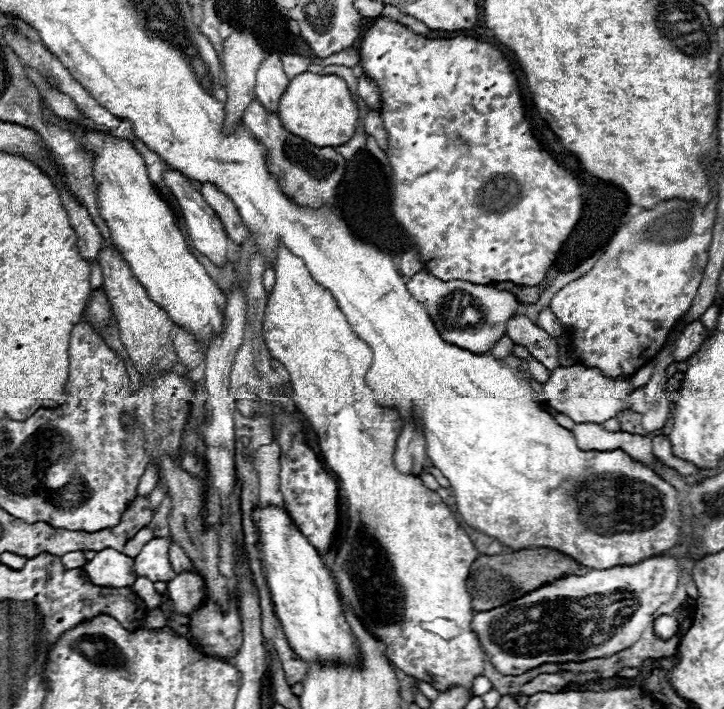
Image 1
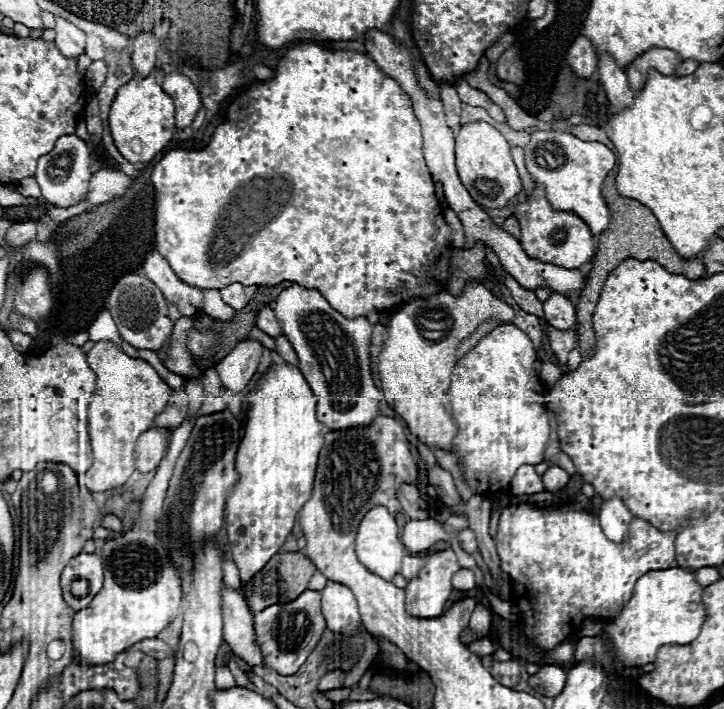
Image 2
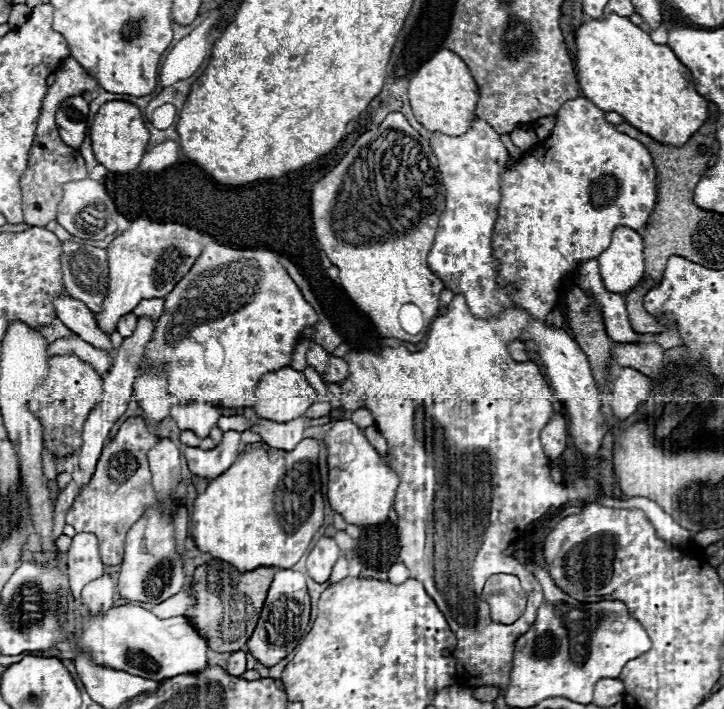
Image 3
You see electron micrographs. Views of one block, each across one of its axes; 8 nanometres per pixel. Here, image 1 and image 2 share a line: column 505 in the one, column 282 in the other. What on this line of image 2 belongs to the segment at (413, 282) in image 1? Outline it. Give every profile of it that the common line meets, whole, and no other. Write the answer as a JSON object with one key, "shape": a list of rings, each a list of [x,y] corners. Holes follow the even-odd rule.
{"shape":[[[292,284],[272,302],[274,316],[298,356],[298,368],[318,400],[318,420],[328,430],[368,426],[378,416],[380,392],[370,372],[372,326],[366,318],[348,320],[314,290]]]}

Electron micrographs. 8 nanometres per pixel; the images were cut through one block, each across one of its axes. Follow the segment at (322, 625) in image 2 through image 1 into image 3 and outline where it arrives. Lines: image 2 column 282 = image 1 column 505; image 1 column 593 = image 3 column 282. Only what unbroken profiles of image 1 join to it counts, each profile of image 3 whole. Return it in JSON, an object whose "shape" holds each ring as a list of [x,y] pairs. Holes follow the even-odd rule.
{"shape":[[[278,570],[272,586],[268,590],[268,598],[264,602],[258,626],[252,634],[252,638],[248,640],[248,652],[268,668],[278,664],[298,646],[300,638],[306,632],[308,616],[310,616],[310,596],[306,590],[304,574],[294,572],[294,570]]]}

